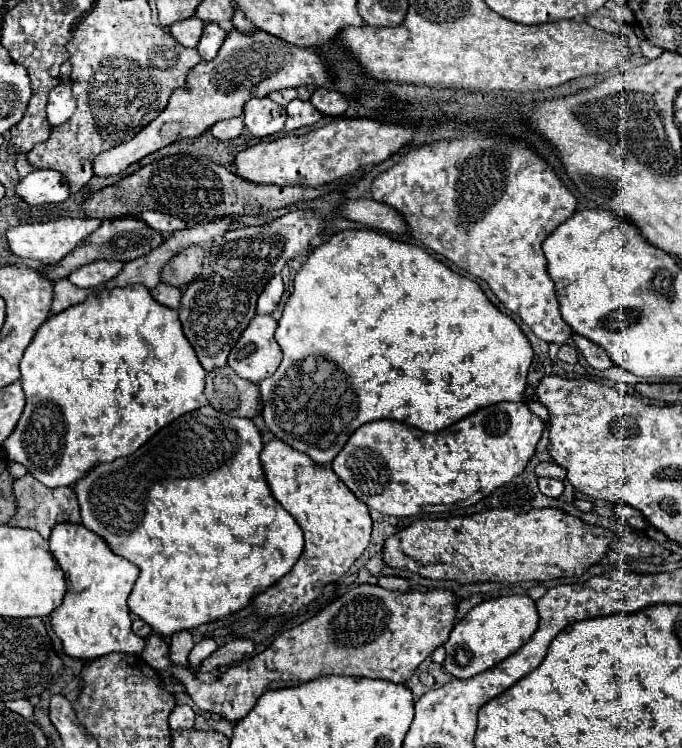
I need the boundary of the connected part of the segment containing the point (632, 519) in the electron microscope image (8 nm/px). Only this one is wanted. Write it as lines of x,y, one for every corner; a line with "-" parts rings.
616,505
616,513
622,515
630,523
630,527
634,527
634,529
644,529
648,525
646,519
642,517
642,513
630,505

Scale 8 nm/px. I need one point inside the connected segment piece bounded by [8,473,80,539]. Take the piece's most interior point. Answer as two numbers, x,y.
39,507

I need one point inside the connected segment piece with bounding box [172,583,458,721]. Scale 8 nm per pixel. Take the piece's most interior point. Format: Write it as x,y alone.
370,631

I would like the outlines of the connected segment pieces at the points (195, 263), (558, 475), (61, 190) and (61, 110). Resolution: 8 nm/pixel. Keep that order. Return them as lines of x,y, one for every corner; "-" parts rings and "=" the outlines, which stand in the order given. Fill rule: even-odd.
190,247
176,255
164,269
162,269
162,283
174,285
178,289
186,289
204,269
204,249
=
542,461
542,463
538,463
538,467
536,467
536,475
540,475
540,477
554,477
554,479
564,479
566,471
560,471
560,467
558,467
556,463
=
34,171
26,175
16,193
30,205
44,205
44,203
62,203
70,195
70,185
64,181
62,173
58,171
=
70,83
56,85
48,95
48,107
46,107
50,125
58,127
58,125
66,123
74,111
76,111
76,99
72,95

